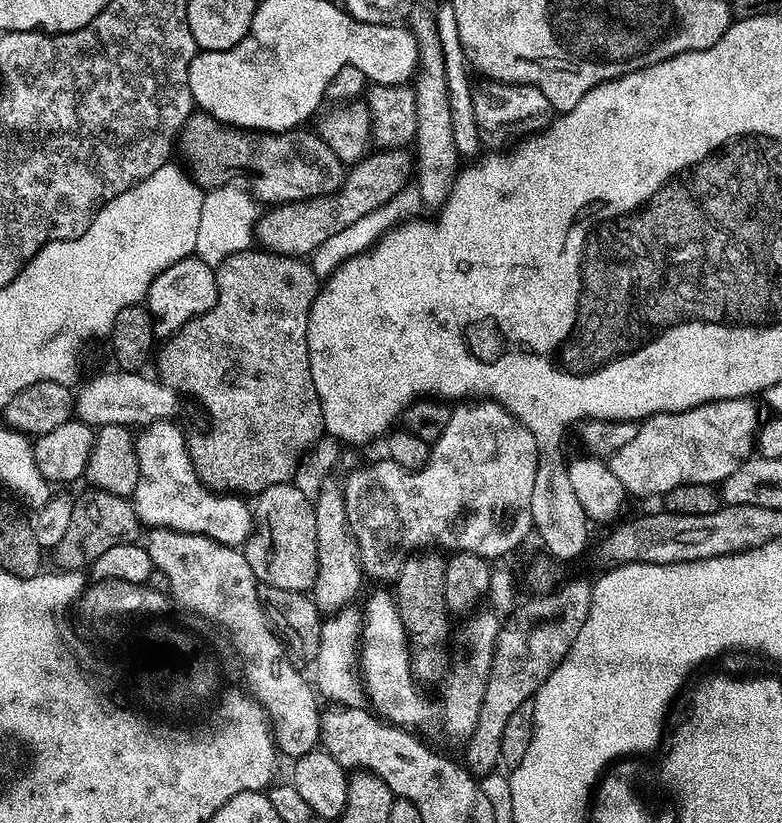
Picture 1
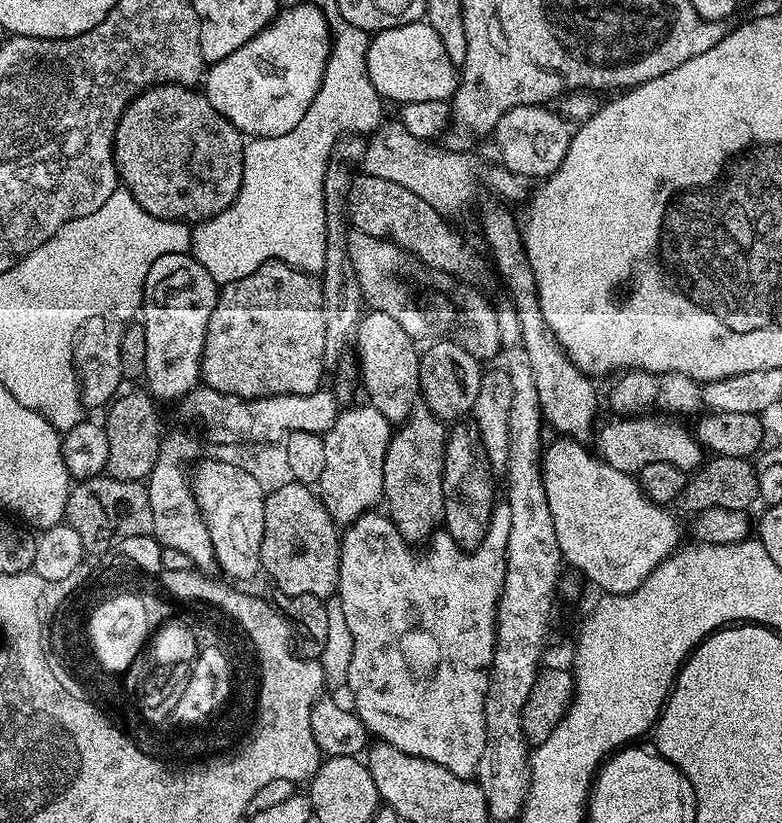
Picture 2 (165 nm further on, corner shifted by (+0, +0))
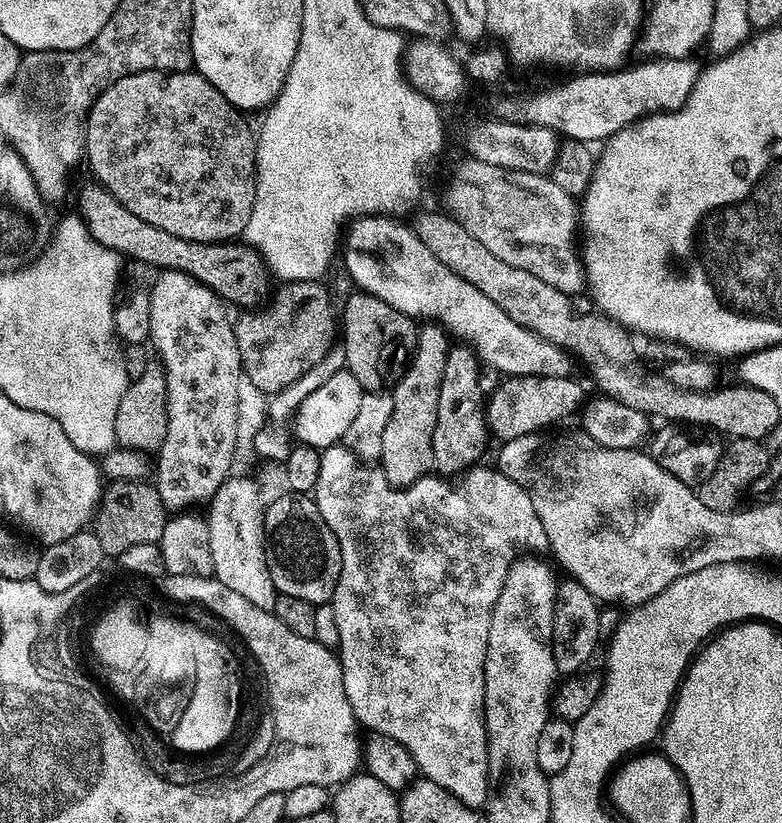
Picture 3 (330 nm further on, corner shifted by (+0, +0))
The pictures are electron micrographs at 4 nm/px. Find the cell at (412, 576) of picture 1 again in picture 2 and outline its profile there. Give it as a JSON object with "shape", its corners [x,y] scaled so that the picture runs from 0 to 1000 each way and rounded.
{"shape":[[[541,493],[529,495],[517,514],[496,533],[496,546],[488,566],[488,608],[492,614],[496,611],[495,621],[501,635],[523,659],[537,655],[541,657],[568,631],[565,581],[569,533],[569,512],[561,510],[549,496]]]}

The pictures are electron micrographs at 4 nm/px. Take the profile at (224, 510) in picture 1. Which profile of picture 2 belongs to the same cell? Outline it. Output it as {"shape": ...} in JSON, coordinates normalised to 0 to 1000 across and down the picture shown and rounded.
{"shape":[[[266,559],[251,575],[248,572],[244,575],[243,587],[246,589],[246,600],[253,610],[258,629],[263,634],[263,644],[269,644],[269,654],[271,655],[274,668],[276,670],[276,685],[292,697],[293,702],[290,701],[290,704],[297,707],[307,707],[302,705],[322,705],[327,699],[334,699],[335,687],[332,684],[332,665],[335,663],[335,649],[338,648],[338,605],[340,599],[335,591],[330,588],[330,582],[325,581],[325,576],[317,574],[316,567],[307,565],[306,569],[304,565],[290,564],[286,559]]]}

